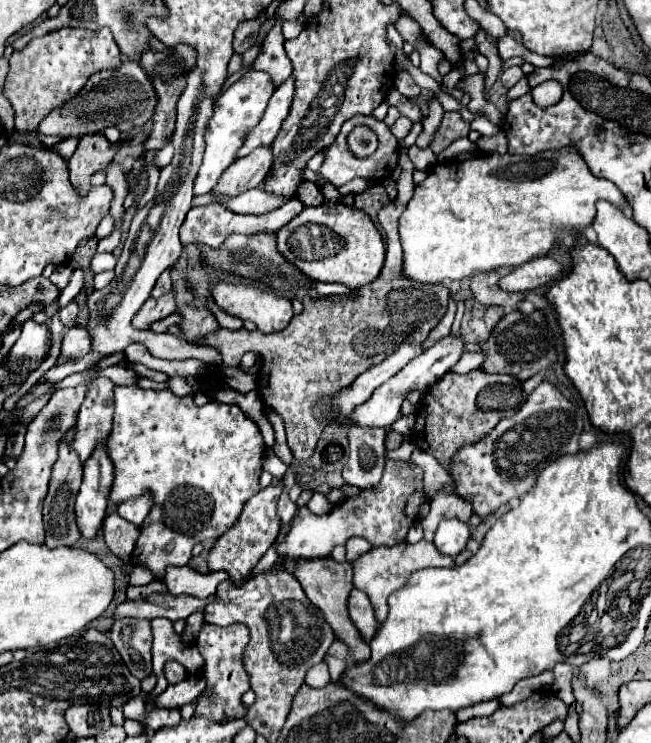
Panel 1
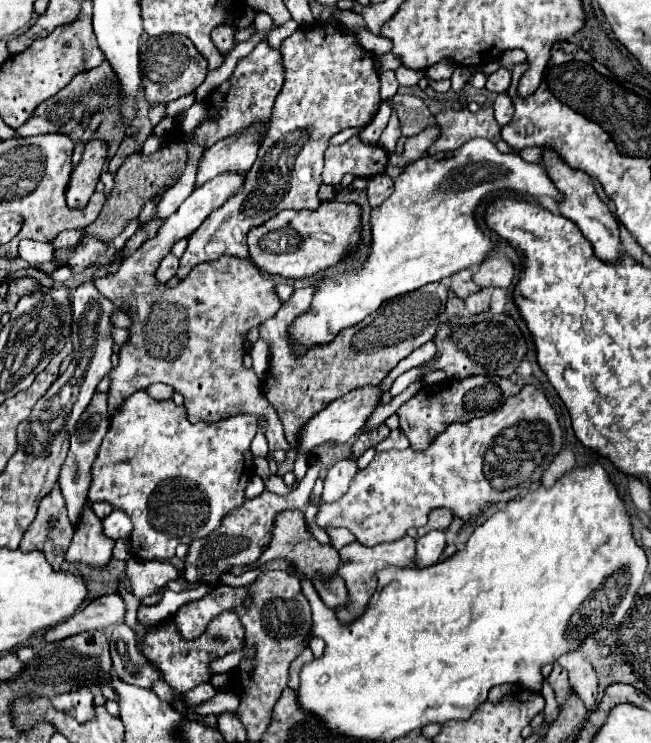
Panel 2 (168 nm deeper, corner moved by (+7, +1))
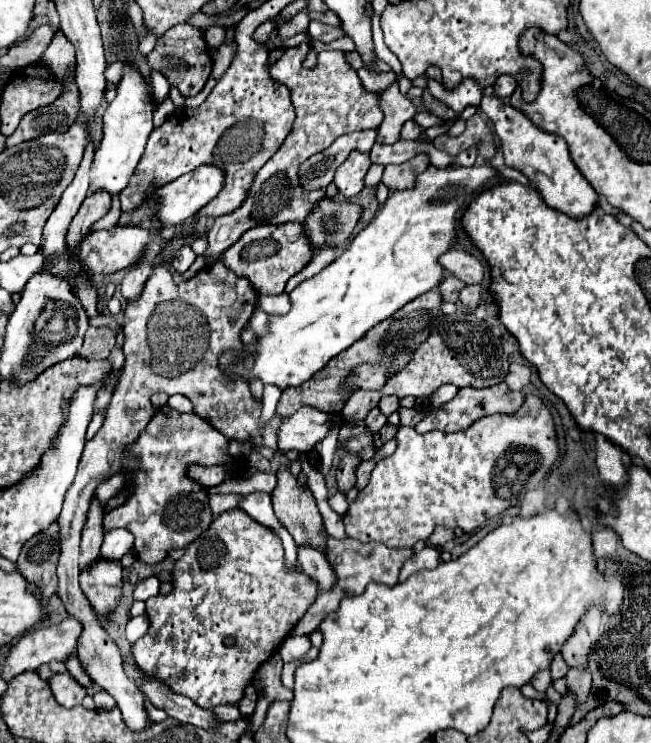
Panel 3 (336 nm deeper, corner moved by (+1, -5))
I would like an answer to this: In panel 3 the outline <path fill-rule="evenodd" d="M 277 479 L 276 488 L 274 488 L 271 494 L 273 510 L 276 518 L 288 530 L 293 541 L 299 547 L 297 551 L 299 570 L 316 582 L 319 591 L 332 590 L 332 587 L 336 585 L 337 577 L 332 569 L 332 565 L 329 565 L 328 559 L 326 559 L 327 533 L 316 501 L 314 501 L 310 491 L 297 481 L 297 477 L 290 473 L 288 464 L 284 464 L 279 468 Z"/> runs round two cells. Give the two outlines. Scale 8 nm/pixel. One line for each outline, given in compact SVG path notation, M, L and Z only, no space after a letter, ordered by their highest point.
M284 464L279 468L277 479L276 488L274 488L271 494L276 518L288 530L288 533L291 534L297 547L315 547L315 549L325 553L327 551L327 533L314 497L312 497L307 488L297 481L297 477L290 473L288 464Z
M299 547L297 563L299 570L316 582L319 591L332 590L332 587L336 585L337 577L332 565L329 565L325 553L315 547Z

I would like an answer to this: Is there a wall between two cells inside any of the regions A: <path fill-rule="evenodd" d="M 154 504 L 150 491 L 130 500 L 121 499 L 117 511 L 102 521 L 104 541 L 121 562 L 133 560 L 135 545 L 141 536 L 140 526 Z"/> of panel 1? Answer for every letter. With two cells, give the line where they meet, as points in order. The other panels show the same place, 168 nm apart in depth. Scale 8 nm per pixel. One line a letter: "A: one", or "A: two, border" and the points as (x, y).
A: two, border (115, 512), (127, 520), (139, 526)

